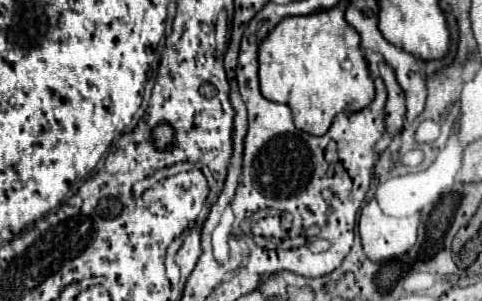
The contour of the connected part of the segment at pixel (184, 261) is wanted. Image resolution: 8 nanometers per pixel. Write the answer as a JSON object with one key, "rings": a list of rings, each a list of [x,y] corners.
{"rings":[[[189,231],[189,235],[185,237],[181,249],[177,251],[177,265],[180,269],[180,285],[183,285],[189,277],[189,273],[193,271],[197,259],[201,255],[201,233],[199,231]]]}

